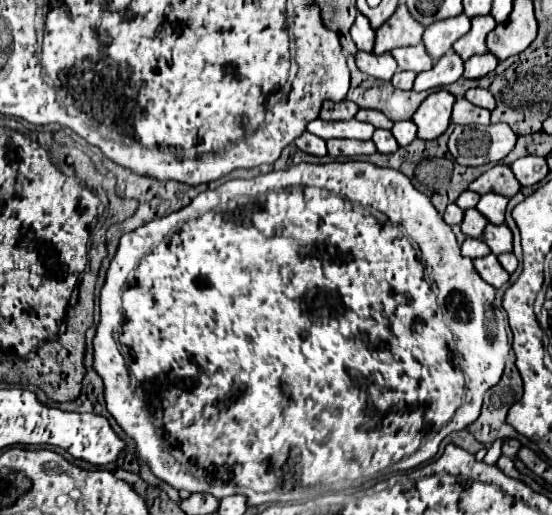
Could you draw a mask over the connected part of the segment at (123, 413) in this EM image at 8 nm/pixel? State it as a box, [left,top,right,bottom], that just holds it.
[94,161,510,499]

